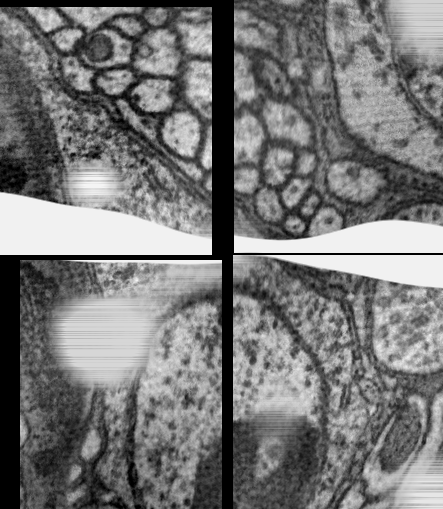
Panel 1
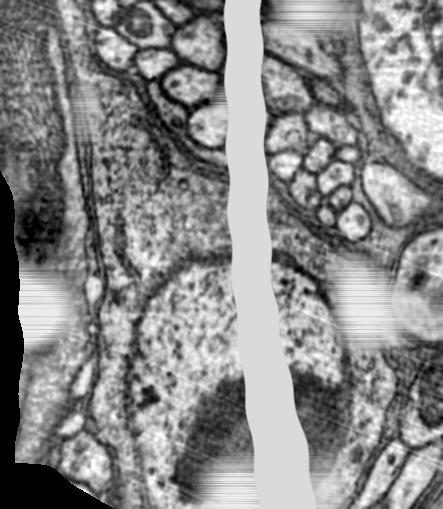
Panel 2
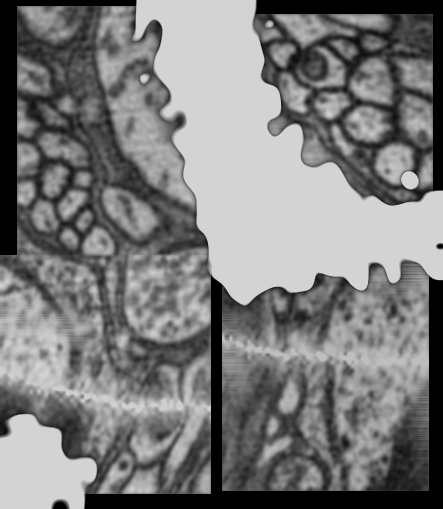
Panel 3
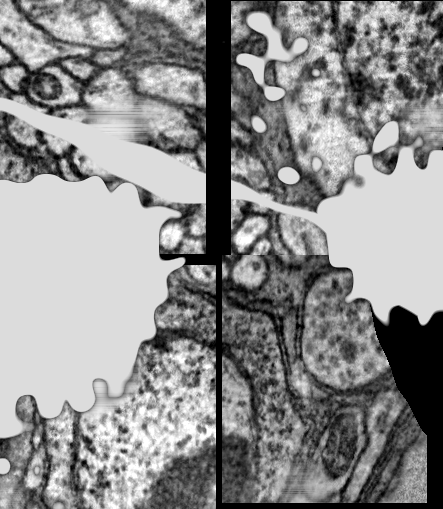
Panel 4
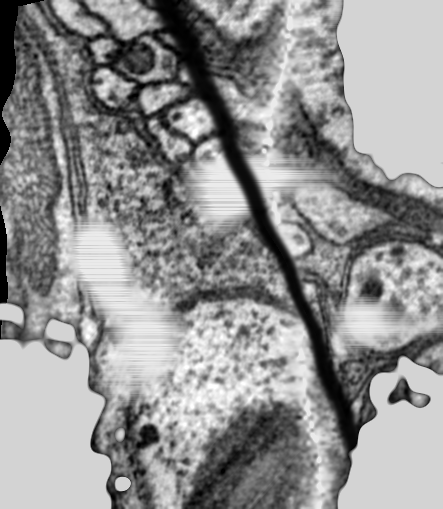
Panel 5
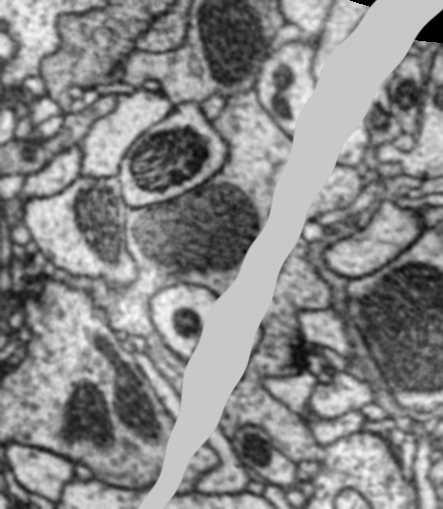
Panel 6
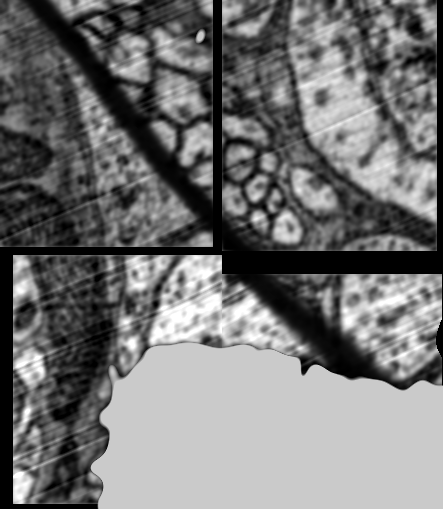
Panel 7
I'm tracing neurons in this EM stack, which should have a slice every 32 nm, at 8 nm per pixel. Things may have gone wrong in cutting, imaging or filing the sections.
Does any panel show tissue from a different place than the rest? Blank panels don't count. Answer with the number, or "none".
6

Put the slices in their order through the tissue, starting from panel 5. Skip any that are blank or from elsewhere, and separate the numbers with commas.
5, 2, 4, 3, 1, 7

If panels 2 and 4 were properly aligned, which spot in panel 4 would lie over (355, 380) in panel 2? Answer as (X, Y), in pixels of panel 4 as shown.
(261, 433)

